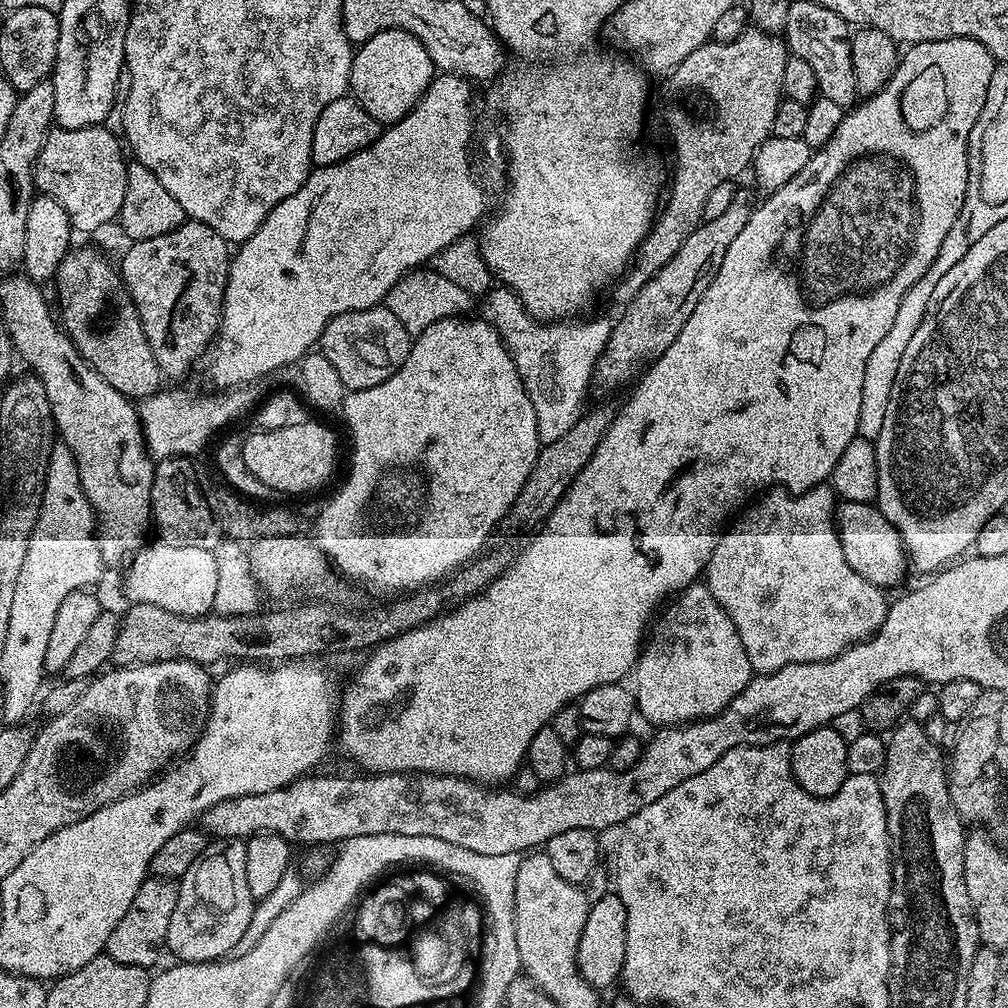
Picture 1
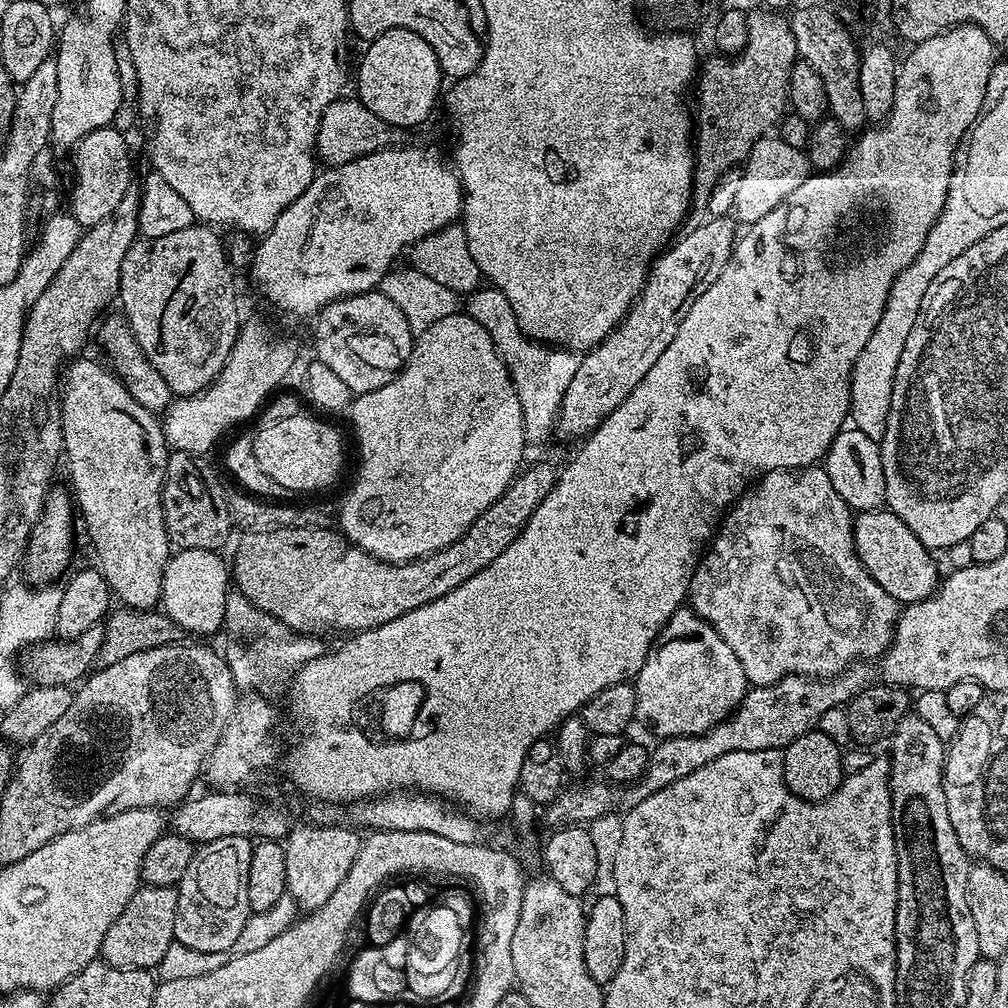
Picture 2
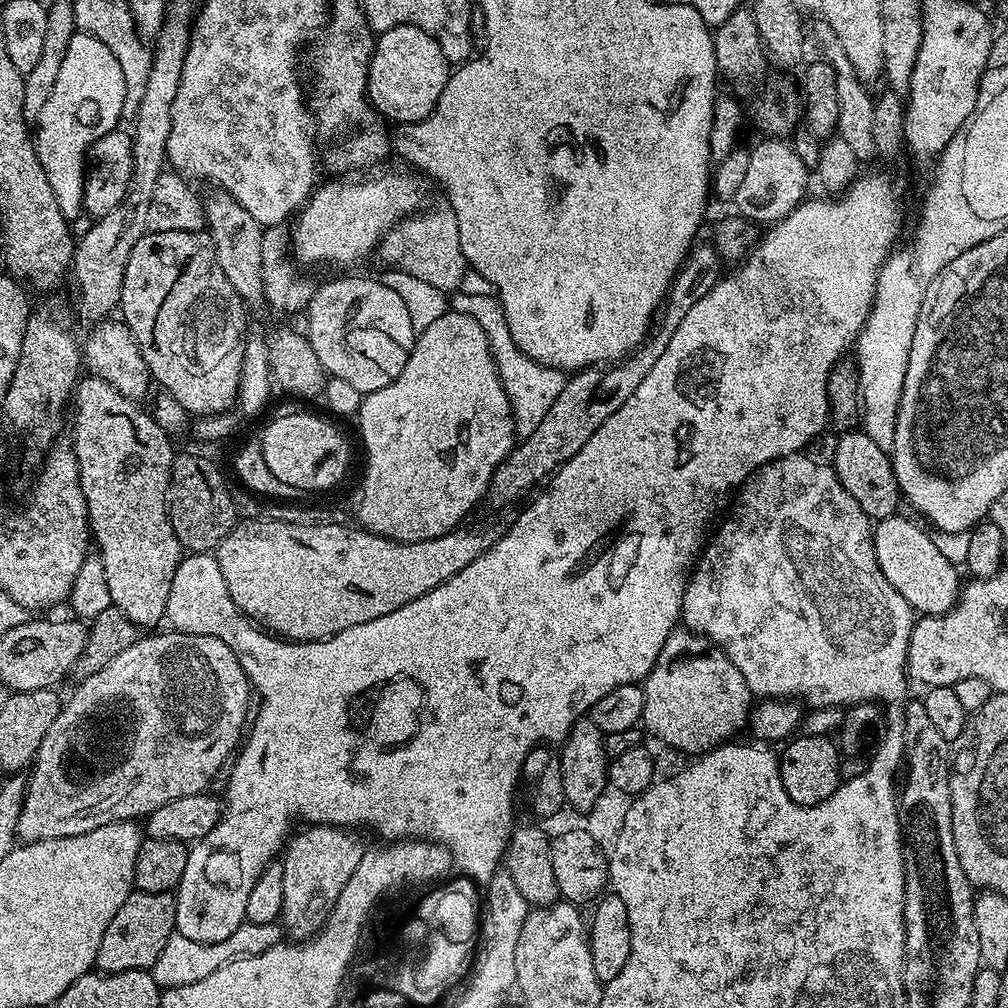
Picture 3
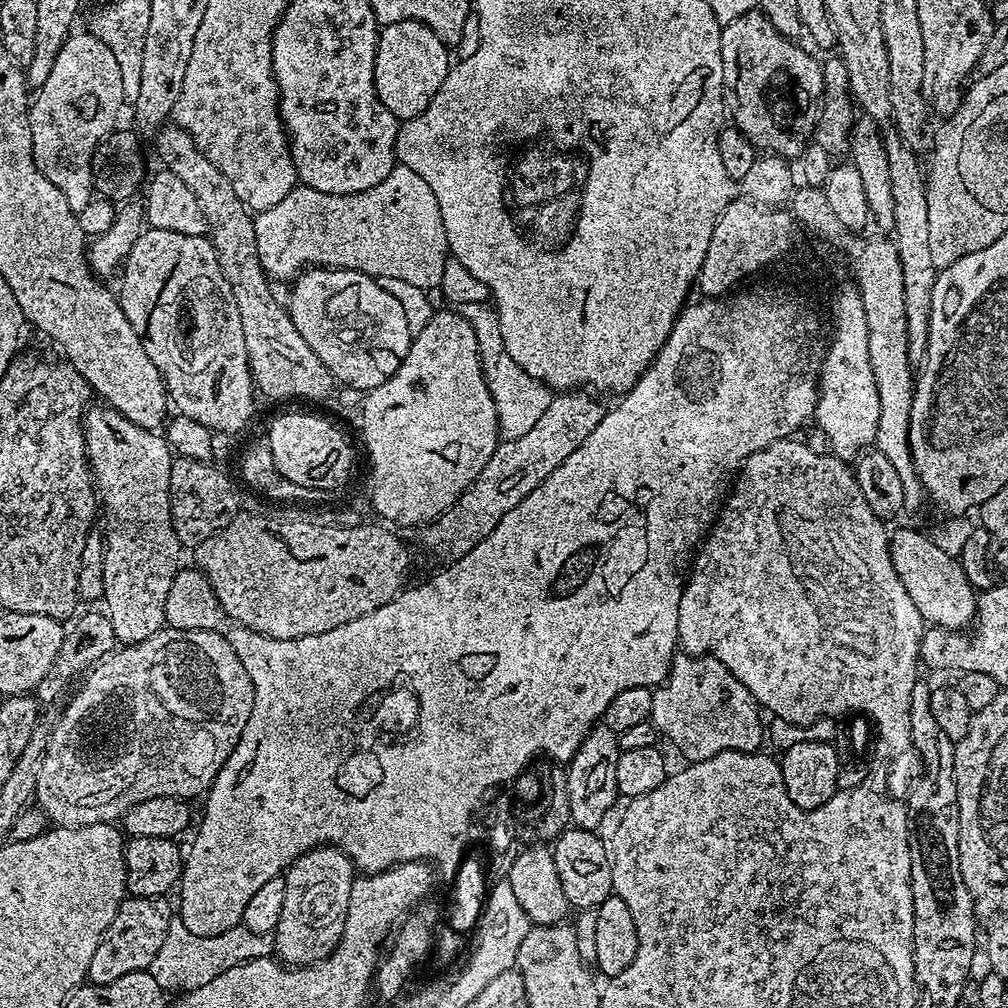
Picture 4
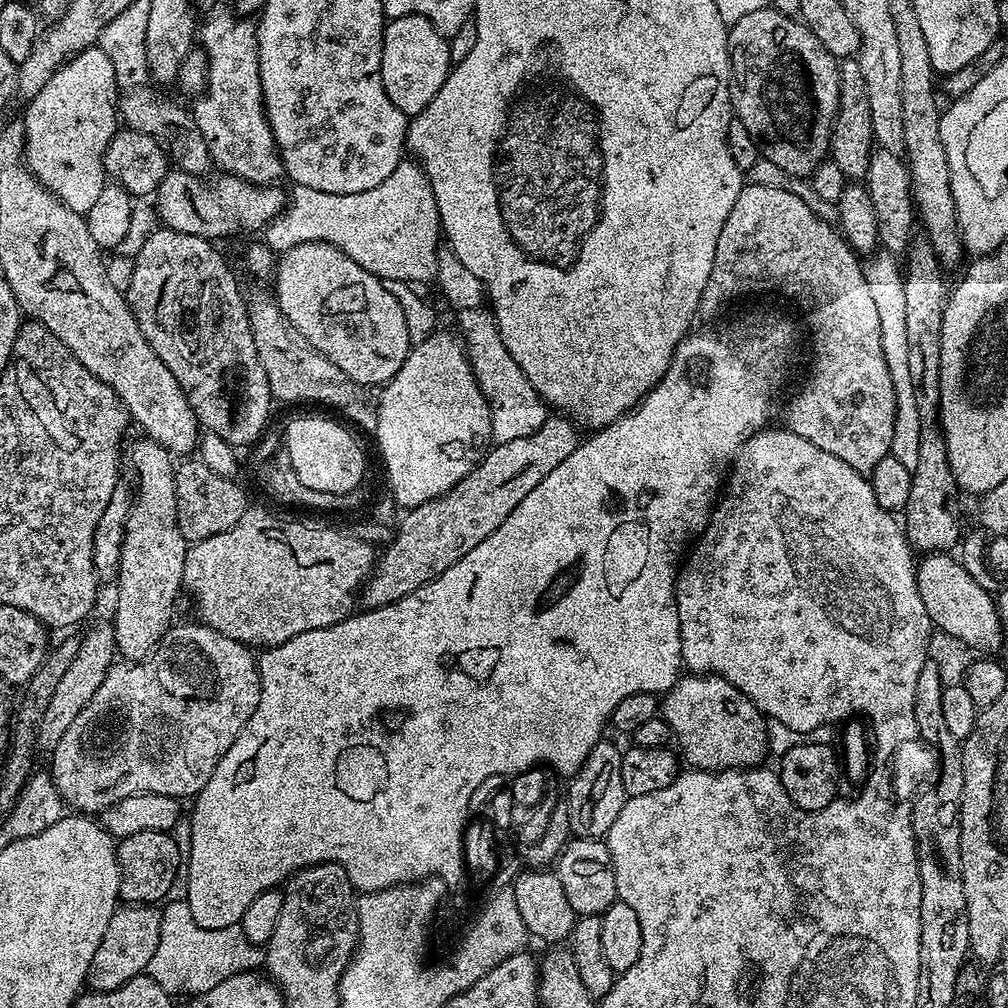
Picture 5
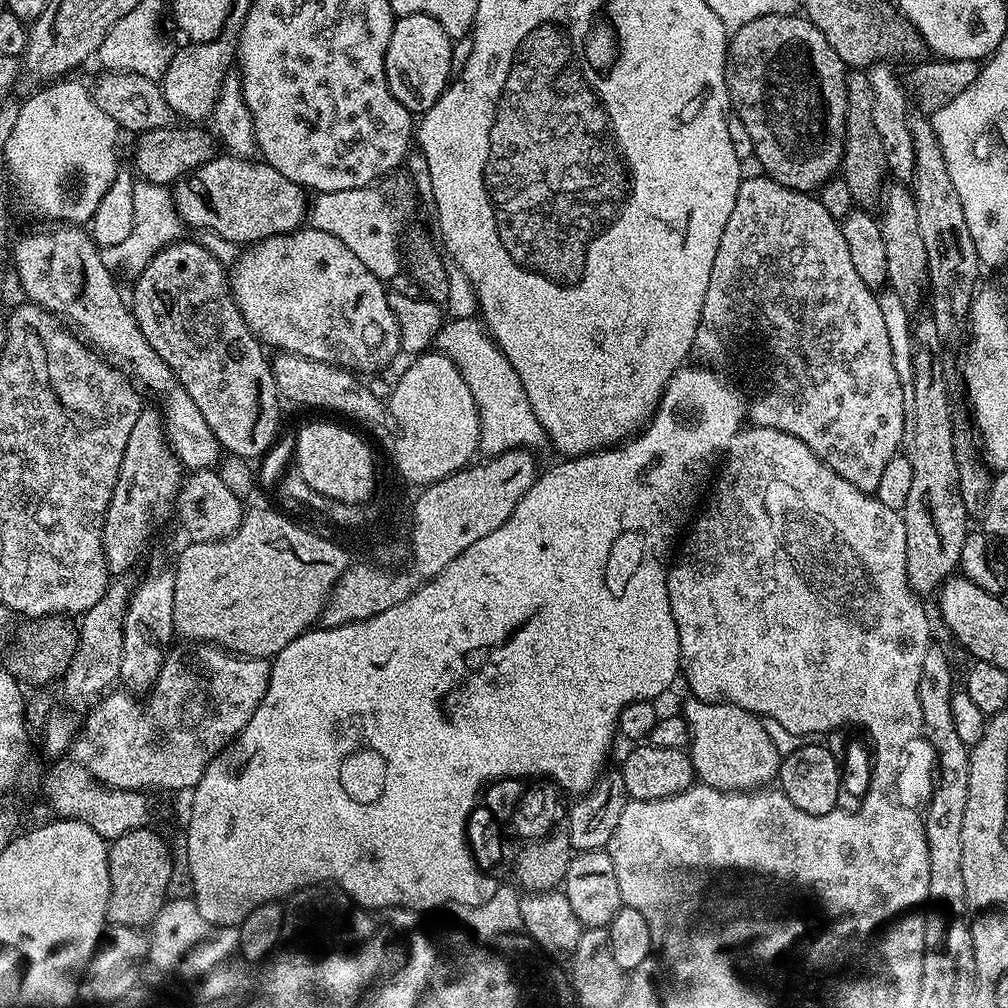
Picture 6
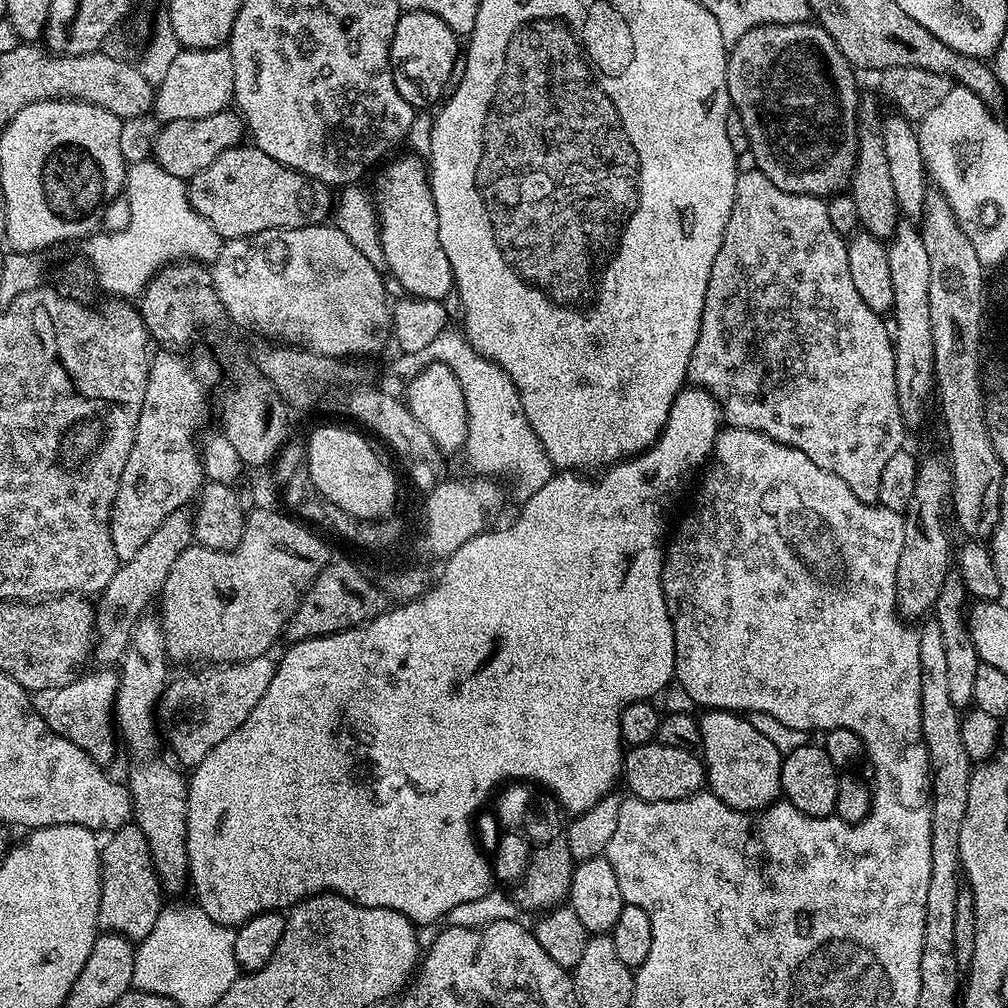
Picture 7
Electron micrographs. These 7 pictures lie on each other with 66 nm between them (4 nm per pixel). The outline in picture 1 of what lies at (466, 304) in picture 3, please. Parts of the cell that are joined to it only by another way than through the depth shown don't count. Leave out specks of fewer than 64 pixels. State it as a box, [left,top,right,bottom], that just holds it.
[478,286,613,445]

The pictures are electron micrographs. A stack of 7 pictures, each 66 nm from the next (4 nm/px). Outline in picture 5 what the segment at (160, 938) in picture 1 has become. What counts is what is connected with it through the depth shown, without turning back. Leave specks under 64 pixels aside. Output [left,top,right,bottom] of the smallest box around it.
[87,904,162,994]

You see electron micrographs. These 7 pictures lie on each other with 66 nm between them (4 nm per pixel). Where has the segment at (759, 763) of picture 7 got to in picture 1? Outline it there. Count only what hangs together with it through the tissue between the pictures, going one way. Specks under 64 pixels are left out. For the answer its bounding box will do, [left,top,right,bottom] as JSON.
[634,582,753,726]

